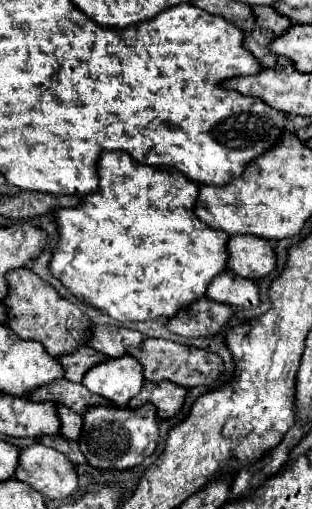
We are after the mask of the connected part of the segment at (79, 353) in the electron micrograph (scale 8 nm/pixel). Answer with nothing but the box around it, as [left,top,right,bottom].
[55,344,107,382]

